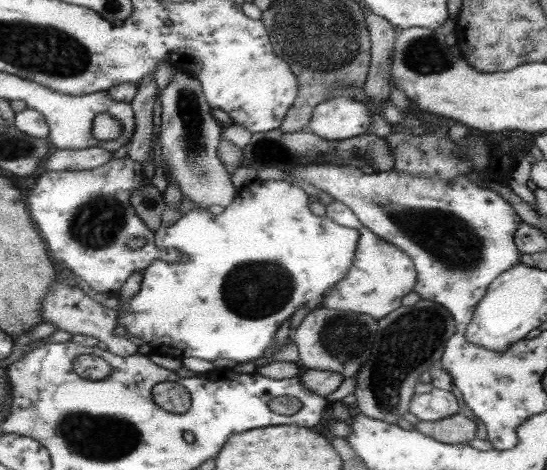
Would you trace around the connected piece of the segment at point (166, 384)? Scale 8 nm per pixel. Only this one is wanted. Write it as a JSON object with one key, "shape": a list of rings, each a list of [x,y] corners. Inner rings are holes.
{"shape":[[[164,381],[155,385],[153,399],[159,403],[159,407],[177,414],[188,413],[194,403],[189,389],[176,381]]]}

